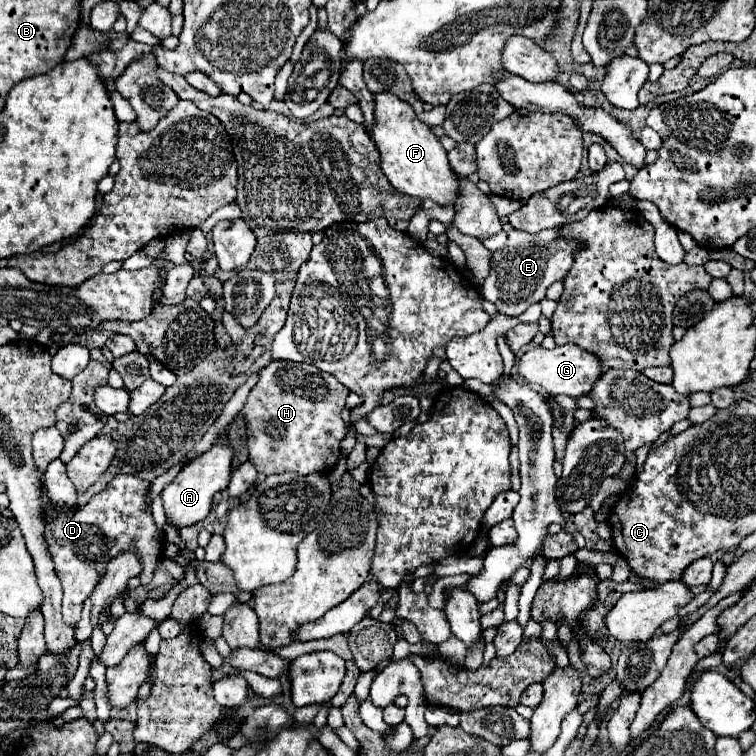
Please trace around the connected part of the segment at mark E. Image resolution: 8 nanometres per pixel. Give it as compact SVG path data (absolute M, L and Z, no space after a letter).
M512 229L508 233L508 243L492 253L490 275L482 285L482 297L492 301L500 313L516 317L524 313L532 303L544 299L546 289L562 281L574 263L574 249L580 245L574 241L562 241L558 229L546 229L542 233L520 233Z

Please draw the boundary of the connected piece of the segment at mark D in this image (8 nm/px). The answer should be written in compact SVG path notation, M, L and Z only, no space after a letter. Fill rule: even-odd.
M118 473L100 493L96 493L84 507L60 507L56 509L48 499L46 491L40 495L42 503L42 521L44 521L44 539L52 555L58 579L64 587L62 617L66 625L76 625L84 601L90 597L94 587L106 573L110 559L124 551L134 551L142 563L140 583L148 585L156 565L162 561L162 543L164 533L156 527L150 511L150 481Z

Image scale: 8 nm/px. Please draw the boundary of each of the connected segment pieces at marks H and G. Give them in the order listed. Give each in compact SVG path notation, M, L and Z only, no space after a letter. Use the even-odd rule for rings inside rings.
M272 361L268 367L258 371L258 383L250 389L248 401L242 407L246 431L248 431L248 461L264 475L294 471L298 475L310 473L328 473L340 457L340 441L346 437L346 427L340 417L342 407L348 397L346 385L342 385L334 375L316 369L306 363L290 363L290 361Z
M570 343L558 345L554 349L534 347L534 349L526 351L516 361L516 369L518 369L518 375L528 385L536 385L544 393L548 393L548 395L564 393L564 395L570 395L570 397L586 395L592 389L592 383L596 381L596 377L602 373L602 369L598 365L598 357L594 357L592 353L586 353L578 345L570 345Z

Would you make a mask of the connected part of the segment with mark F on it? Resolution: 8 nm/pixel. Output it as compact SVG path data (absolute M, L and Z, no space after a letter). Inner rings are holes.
M376 93L374 99L376 125L370 137L378 145L378 151L382 151L382 171L386 173L388 181L404 195L454 207L456 199L460 197L460 181L450 169L446 151L438 137L416 117L414 109L410 109L410 105L404 101L398 101L398 97L390 93Z

